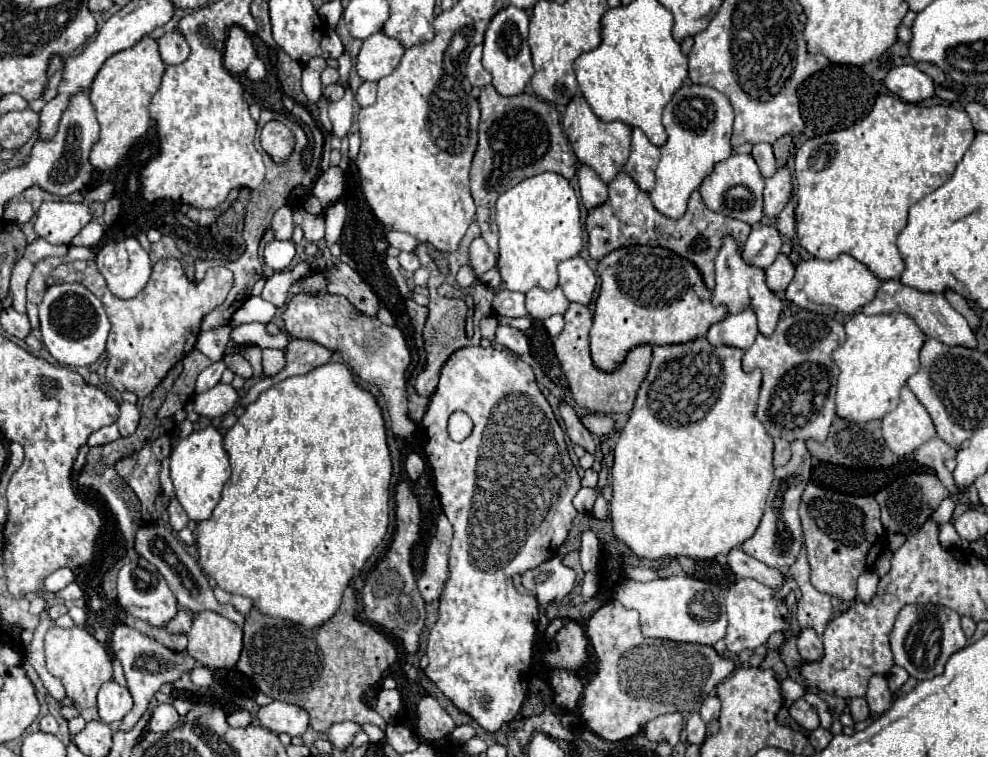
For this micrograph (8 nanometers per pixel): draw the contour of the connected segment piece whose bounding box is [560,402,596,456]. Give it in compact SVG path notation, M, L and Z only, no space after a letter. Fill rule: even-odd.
M560 402L560 416L562 416L564 424L566 424L566 434L568 434L568 438L570 438L574 444L582 446L588 454L594 456L594 454L596 454L596 442L592 440L592 434L582 426L582 422L580 422L580 418L576 416L574 408Z

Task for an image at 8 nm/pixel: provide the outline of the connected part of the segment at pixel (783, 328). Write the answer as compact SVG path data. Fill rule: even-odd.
M800 310L794 316L786 316L778 322L772 336L758 334L756 342L744 354L744 370L762 370L762 388L756 416L766 426L772 438L792 440L818 440L824 442L832 420L836 416L836 384L838 366L832 360L832 352L844 342L844 326L830 316ZM794 400L812 402L812 410L794 410Z

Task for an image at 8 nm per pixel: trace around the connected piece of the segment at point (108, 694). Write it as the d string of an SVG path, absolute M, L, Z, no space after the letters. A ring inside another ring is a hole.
M106 682L98 692L98 714L104 722L120 722L134 706L132 694L128 688L120 686L118 682Z

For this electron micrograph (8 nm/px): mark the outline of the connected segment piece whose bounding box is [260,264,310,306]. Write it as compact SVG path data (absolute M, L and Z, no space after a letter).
M298 264L294 270L284 270L284 272L276 272L266 280L266 286L262 290L262 298L272 302L274 306L284 306L286 298L288 298L288 288L292 286L292 282L300 276L304 276L310 270L308 264Z

